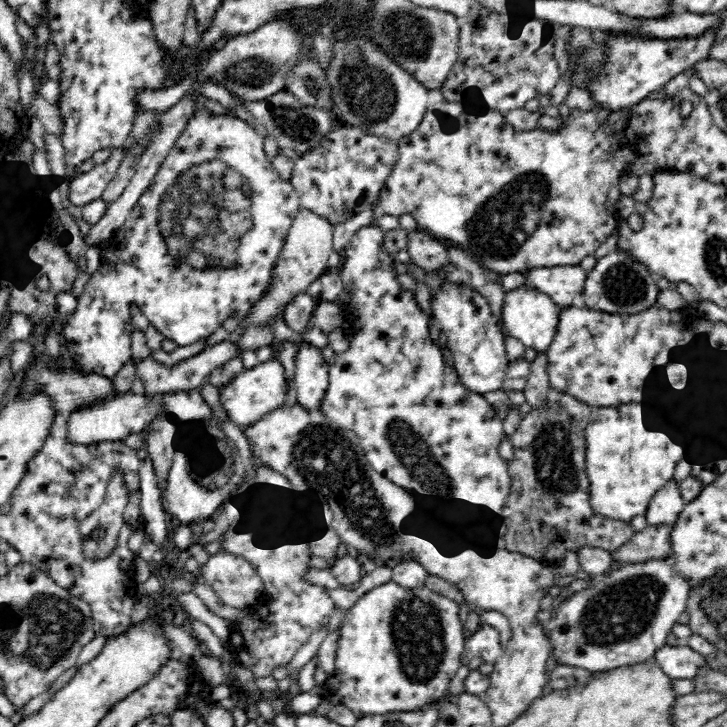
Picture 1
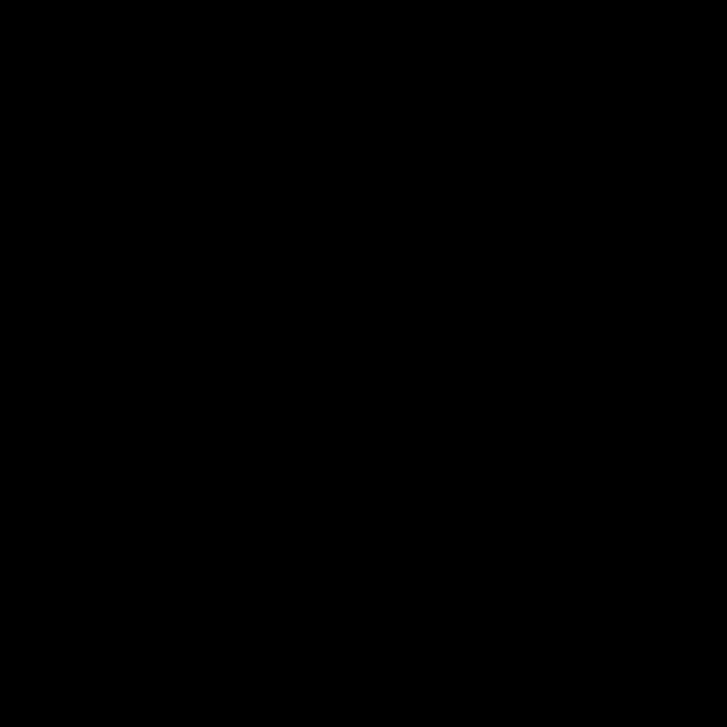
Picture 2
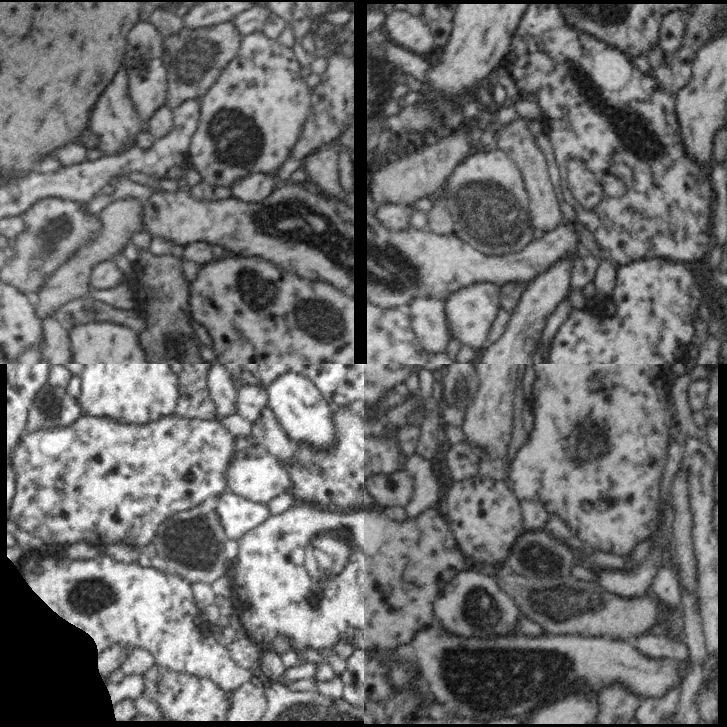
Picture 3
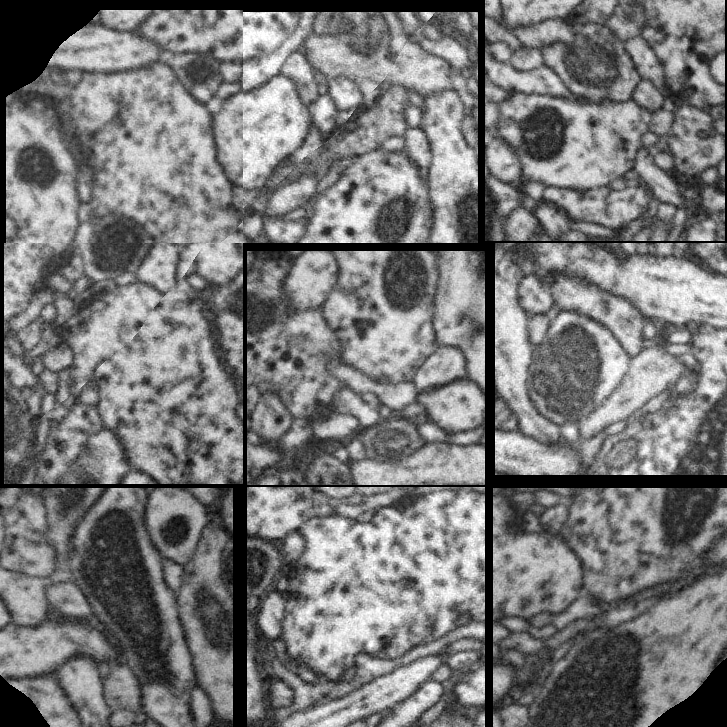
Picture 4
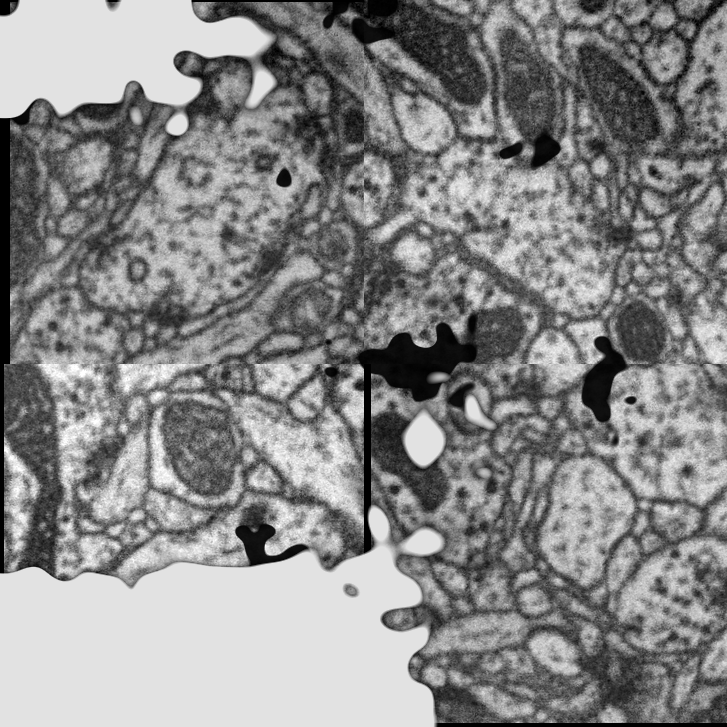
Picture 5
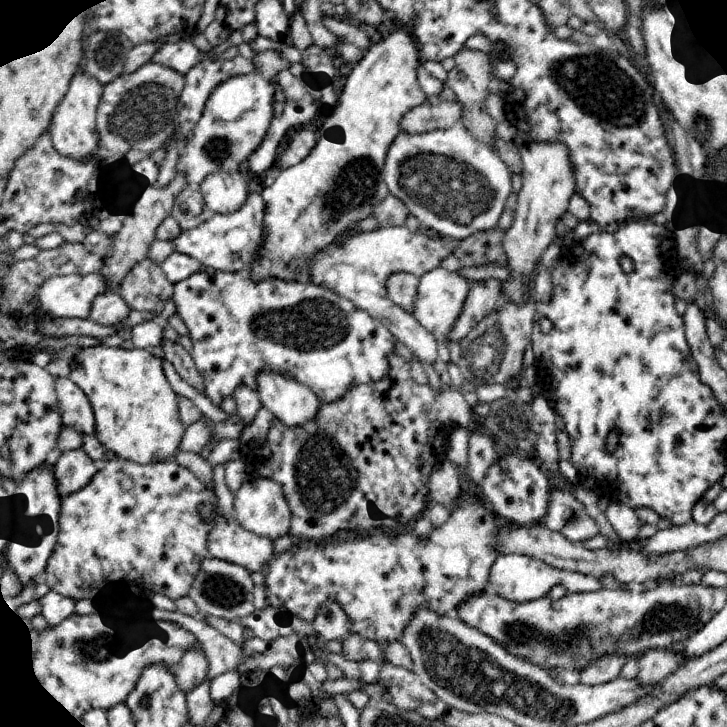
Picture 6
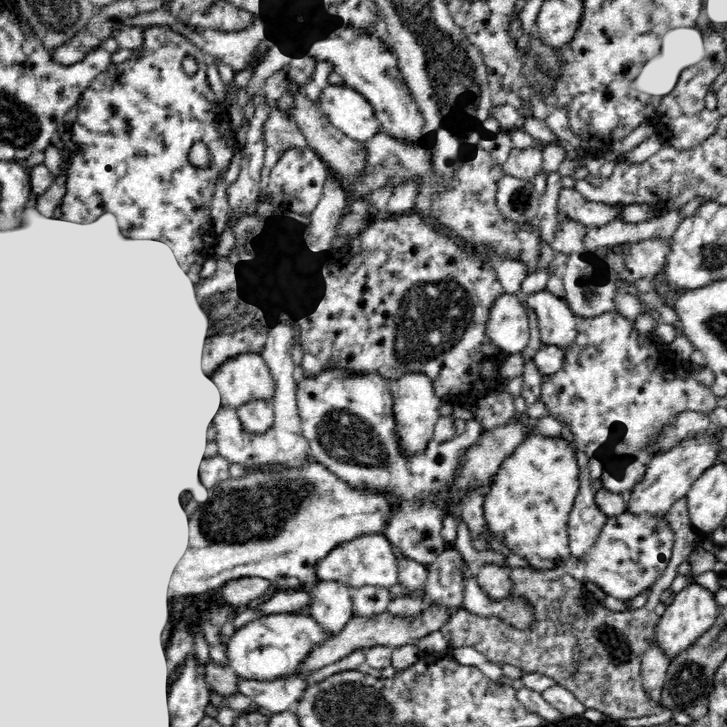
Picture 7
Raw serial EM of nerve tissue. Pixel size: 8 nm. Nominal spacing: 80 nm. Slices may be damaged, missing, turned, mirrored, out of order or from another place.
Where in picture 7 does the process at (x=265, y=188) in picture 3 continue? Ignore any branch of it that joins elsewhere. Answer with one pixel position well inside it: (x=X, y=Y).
(x=330, y=603)

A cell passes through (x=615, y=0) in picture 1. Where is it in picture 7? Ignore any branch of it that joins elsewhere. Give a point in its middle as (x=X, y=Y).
(x=558, y=19)

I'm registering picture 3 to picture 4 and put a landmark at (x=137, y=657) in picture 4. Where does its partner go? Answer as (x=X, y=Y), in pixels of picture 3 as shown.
(x=585, y=684)

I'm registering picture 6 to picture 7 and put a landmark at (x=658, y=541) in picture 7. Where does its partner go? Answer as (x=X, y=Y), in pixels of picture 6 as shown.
(x=8, y=439)

